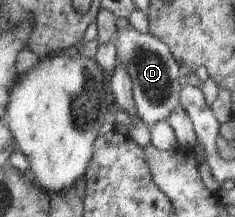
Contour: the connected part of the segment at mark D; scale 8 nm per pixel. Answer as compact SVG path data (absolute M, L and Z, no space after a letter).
M118 29L113 36L116 59L121 61L132 79L133 99L138 116L148 125L166 121L175 107L179 107L181 90L184 88L180 74L181 65L163 41L151 34L134 29Z

